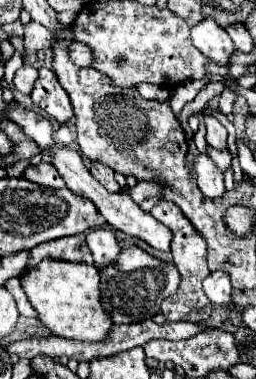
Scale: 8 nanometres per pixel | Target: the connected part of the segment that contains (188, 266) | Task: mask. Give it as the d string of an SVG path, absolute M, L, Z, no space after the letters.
M160 200L152 208L150 214L172 230L172 234L174 234L174 238L172 238L172 256L174 256L174 266L180 272L178 292L174 292L174 296L170 296L170 298L166 298L162 302L162 314L170 322L178 322L178 320L184 320L184 322L206 322L210 318L210 310L212 310L212 304L210 304L208 296L202 290L202 280L210 274L210 270L206 266L206 240L202 238L202 234L198 234L192 228L190 220L186 220L186 216L182 214L182 210L176 204Z

